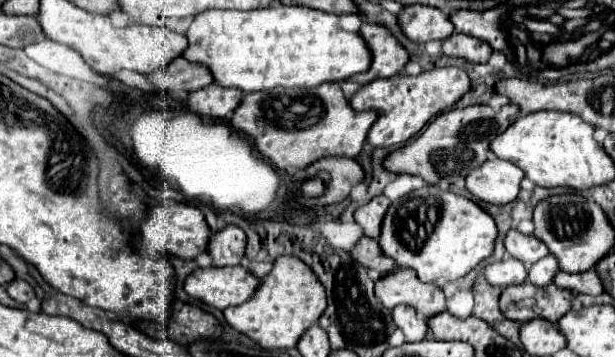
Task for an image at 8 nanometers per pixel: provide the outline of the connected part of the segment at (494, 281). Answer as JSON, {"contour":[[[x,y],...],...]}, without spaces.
{"contour":[[[502,259],[498,263],[486,265],[484,267],[484,277],[490,285],[496,287],[508,287],[508,285],[516,285],[516,283],[524,283],[526,281],[526,265],[520,263],[518,259]]]}

